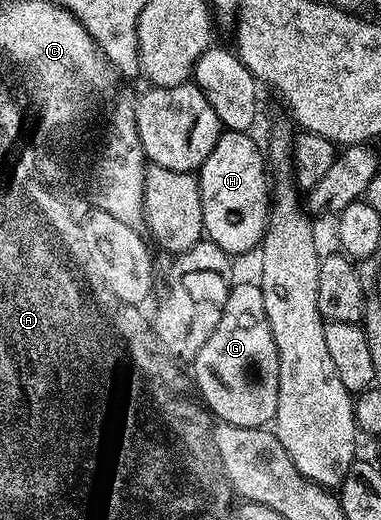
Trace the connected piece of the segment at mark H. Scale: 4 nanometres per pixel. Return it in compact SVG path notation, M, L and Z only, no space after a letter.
M223 131L197 173L205 235L234 258L261 245L270 218L272 184L266 181L268 162L252 137L250 132Z

